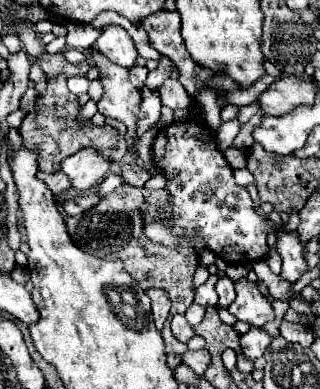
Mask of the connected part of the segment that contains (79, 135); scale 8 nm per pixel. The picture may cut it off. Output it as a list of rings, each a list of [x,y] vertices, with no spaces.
[[[43,52],[37,58],[37,64],[41,66],[41,70],[47,74],[47,90],[37,98],[35,102],[35,112],[29,112],[19,128],[19,134],[23,136],[23,144],[27,148],[37,148],[39,150],[39,170],[41,172],[57,172],[59,170],[59,162],[75,152],[79,152],[81,148],[87,146],[95,146],[101,150],[101,154],[109,160],[121,160],[123,154],[127,152],[127,142],[125,138],[109,124],[103,126],[95,126],[93,122],[79,122],[75,118],[75,112],[81,110],[81,104],[77,100],[75,94],[69,92],[67,88],[67,80],[71,76],[85,76],[89,72],[89,64],[87,62],[79,62],[79,64],[71,64],[67,62],[65,54],[47,54]]]

